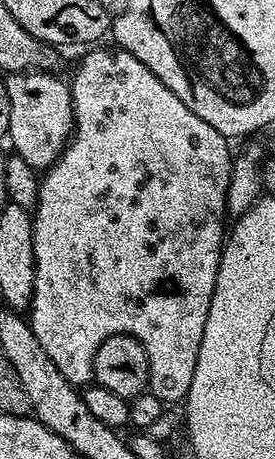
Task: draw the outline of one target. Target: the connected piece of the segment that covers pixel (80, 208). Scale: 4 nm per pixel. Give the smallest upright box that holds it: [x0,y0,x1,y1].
[30,51,233,405]

